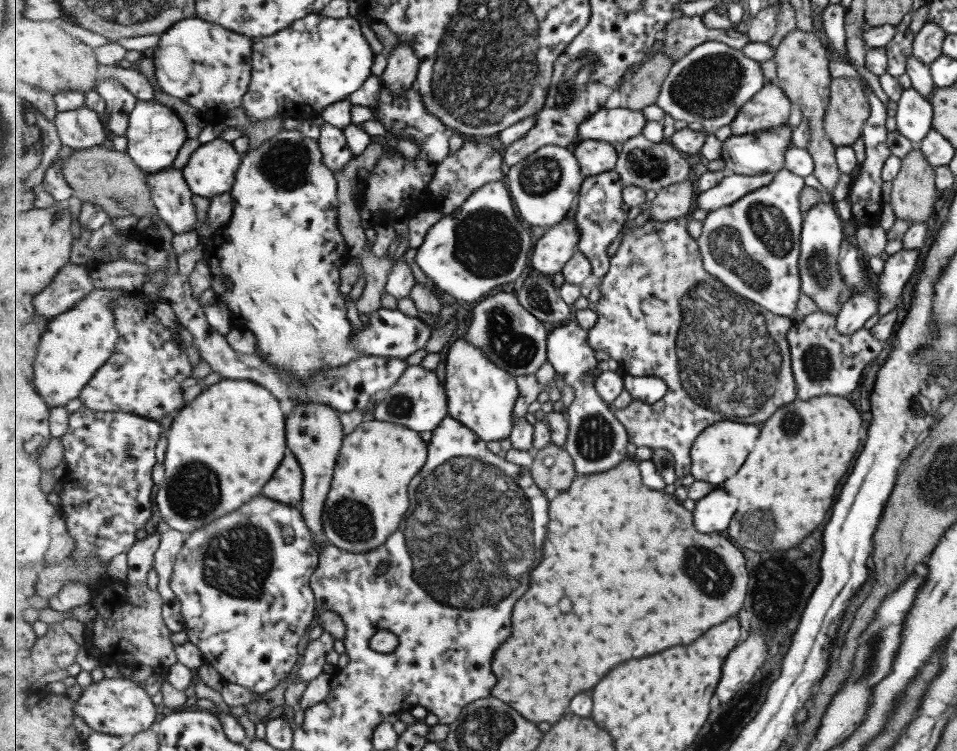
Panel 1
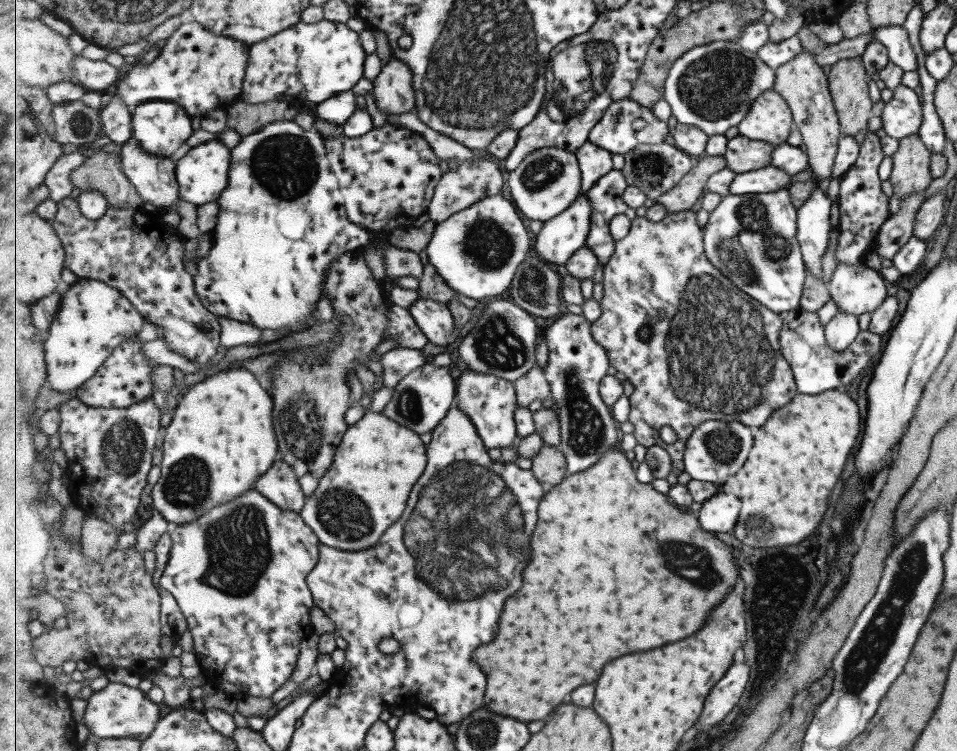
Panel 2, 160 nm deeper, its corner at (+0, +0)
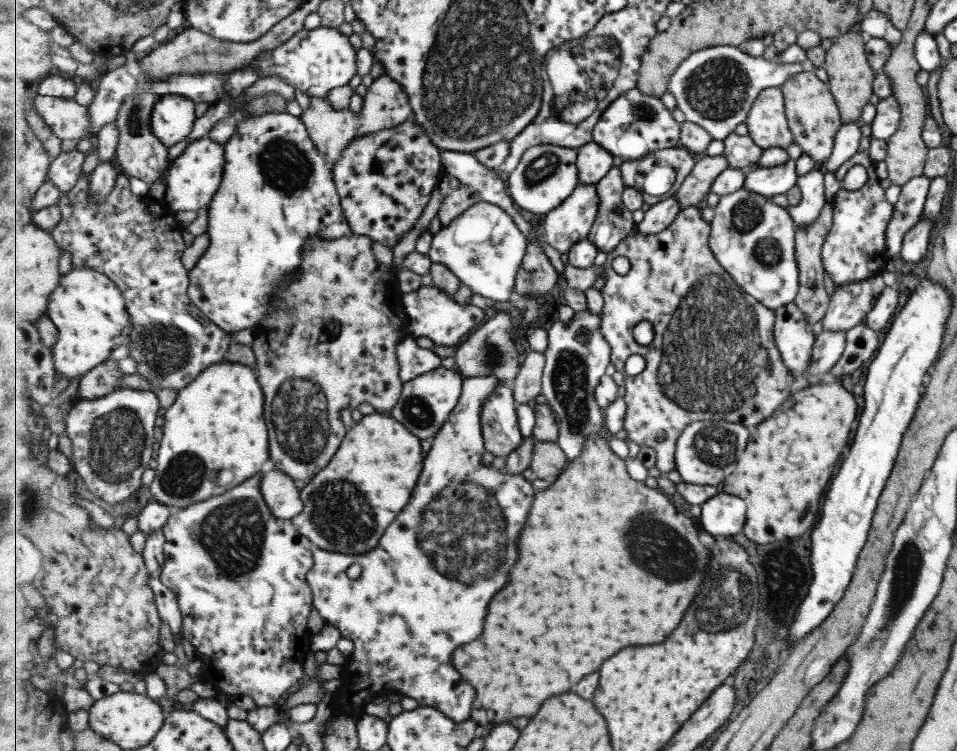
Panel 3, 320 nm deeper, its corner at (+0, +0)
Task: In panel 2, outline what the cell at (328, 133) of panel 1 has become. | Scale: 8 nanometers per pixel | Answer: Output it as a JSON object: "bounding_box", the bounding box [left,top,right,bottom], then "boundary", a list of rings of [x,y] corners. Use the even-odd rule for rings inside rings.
{"bounding_box":[323,122,442,235],"boundary":[[[402,122],[374,128],[363,136],[349,138],[342,136],[323,136],[328,150],[330,165],[340,180],[340,188],[344,194],[348,217],[366,231],[379,235],[389,235],[399,227],[408,227],[413,220],[428,212],[429,205],[435,195],[435,188],[442,180],[441,162],[423,133],[411,130]]]}

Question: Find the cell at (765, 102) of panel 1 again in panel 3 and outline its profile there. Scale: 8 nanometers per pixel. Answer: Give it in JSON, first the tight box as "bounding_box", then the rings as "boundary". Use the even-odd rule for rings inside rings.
{"bounding_box":[747,87,791,148],"boundary":[[[779,87],[763,90],[749,112],[747,126],[749,136],[761,148],[787,148],[791,140],[787,113],[784,111],[784,95]]]}

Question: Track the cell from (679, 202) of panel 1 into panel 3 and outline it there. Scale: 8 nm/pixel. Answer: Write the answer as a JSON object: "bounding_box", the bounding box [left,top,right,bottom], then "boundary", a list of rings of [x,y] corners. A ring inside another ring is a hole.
{"bounding_box":[676,156,730,208],"boundary":[[[705,156],[696,162],[689,177],[683,182],[676,197],[682,208],[689,208],[705,200],[712,192],[712,187],[722,172],[730,167],[728,158],[721,156]]]}

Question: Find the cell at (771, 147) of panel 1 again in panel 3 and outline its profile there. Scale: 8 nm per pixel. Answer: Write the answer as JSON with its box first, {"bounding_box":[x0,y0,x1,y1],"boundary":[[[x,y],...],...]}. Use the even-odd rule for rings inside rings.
{"bounding_box":[724,133,764,169],"boundary":[[[731,133],[725,140],[724,155],[733,168],[744,169],[755,163],[760,164],[764,148],[761,148],[749,135]]]}

